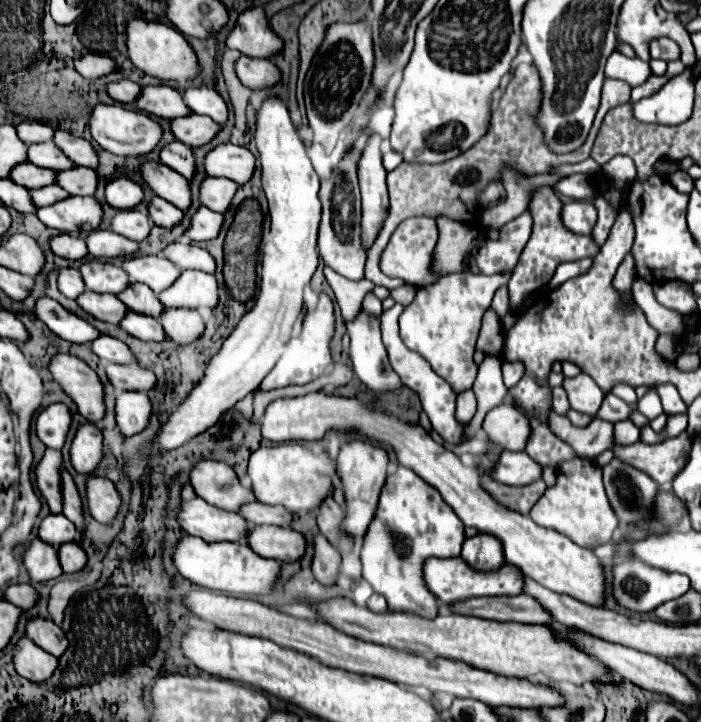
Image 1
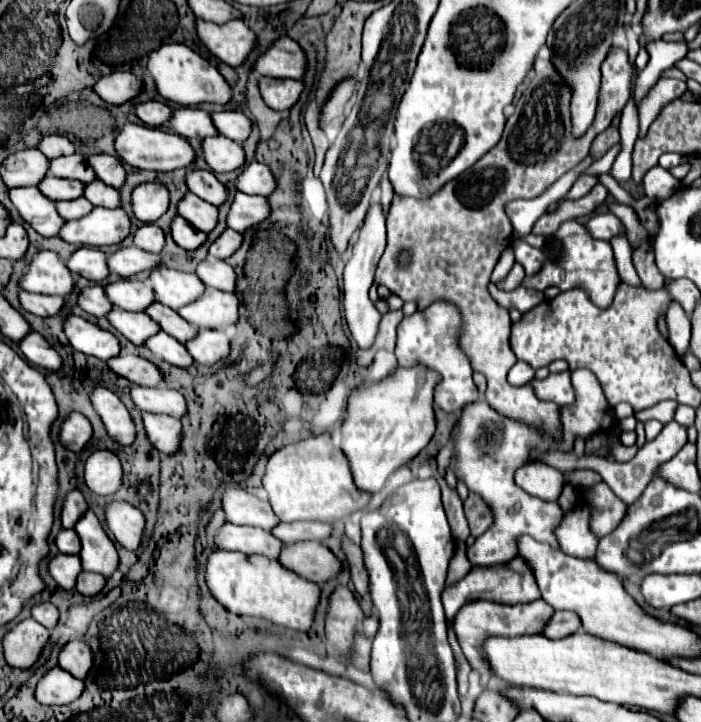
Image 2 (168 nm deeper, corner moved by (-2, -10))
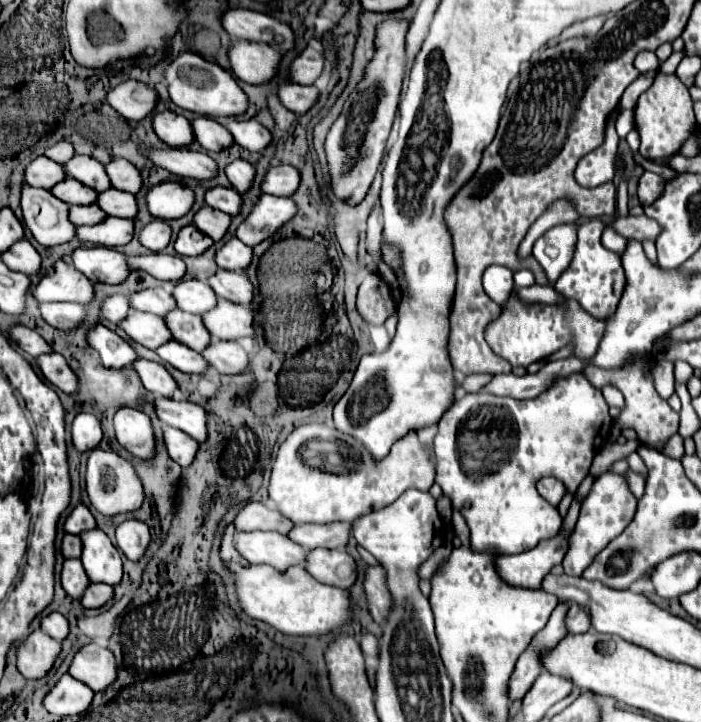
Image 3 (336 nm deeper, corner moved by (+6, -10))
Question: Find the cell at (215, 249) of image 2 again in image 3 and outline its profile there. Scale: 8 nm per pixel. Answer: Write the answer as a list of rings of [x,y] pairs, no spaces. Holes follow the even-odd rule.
[[[231,237],[229,241],[223,243],[221,249],[215,253],[215,263],[221,269],[231,269],[231,271],[245,271],[245,267],[251,263],[251,247],[239,241],[237,237]]]

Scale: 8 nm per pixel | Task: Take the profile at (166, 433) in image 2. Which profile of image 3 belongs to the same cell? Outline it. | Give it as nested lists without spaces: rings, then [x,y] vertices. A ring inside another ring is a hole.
[[[163,425],[163,441],[169,457],[175,463],[179,463],[181,467],[187,467],[189,461],[193,461],[193,455],[197,453],[197,441],[187,433],[177,431],[175,427]]]

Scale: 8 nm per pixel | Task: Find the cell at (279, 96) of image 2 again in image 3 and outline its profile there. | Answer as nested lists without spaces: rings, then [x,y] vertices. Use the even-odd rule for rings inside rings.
[[[283,83],[277,87],[277,97],[293,113],[305,113],[315,101],[317,101],[317,87],[309,85],[295,85],[295,83]]]

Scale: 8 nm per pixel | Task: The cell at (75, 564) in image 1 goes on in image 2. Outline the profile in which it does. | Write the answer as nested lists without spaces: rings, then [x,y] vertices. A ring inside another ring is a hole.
[[[83,571],[77,579],[77,591],[81,595],[87,595],[87,597],[93,597],[97,595],[101,589],[105,587],[105,577],[103,575],[97,575],[97,573],[89,573],[89,571]]]

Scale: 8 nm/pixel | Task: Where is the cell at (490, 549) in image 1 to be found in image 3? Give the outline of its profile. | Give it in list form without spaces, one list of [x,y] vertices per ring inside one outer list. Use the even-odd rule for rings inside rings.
[[[573,373],[573,375],[569,375],[569,377],[565,377],[565,379],[557,379],[557,383],[553,383],[553,387],[549,387],[549,391],[545,391],[545,395],[539,395],[539,397],[537,397],[537,399],[525,399],[525,401],[517,401],[517,399],[509,399],[509,397],[495,397],[495,395],[491,395],[491,393],[465,393],[465,391],[461,391],[461,389],[457,389],[457,391],[459,391],[459,393],[457,393],[457,395],[455,395],[455,401],[453,401],[453,405],[451,405],[451,407],[449,407],[449,409],[447,409],[447,411],[445,411],[445,413],[443,413],[443,417],[441,417],[441,421],[439,421],[439,429],[437,429],[437,435],[435,435],[435,455],[437,455],[437,477],[435,477],[435,481],[437,481],[437,483],[439,483],[439,485],[441,485],[441,489],[443,489],[443,493],[445,493],[445,495],[447,495],[447,497],[449,497],[449,499],[451,499],[451,503],[453,503],[453,507],[455,507],[455,509],[459,509],[459,511],[461,511],[461,513],[463,513],[463,517],[465,517],[465,521],[467,521],[467,525],[469,525],[469,531],[471,531],[471,535],[469,535],[469,543],[471,543],[471,549],[473,549],[473,551],[475,551],[475,553],[489,553],[489,555],[513,555],[513,553],[523,553],[523,551],[527,551],[527,549],[533,549],[533,547],[537,547],[537,543],[541,543],[541,541],[545,541],[545,539],[553,539],[553,537],[555,537],[555,535],[557,535],[557,533],[559,533],[559,529],[561,529],[561,521],[563,521],[563,517],[561,517],[561,515],[559,515],[559,511],[557,511],[557,507],[553,507],[553,505],[549,505],[549,503],[547,503],[547,501],[545,501],[545,499],[543,499],[543,497],[541,497],[541,495],[539,495],[539,493],[537,493],[537,489],[535,489],[535,483],[537,483],[537,479],[539,479],[539,477],[545,477],[545,475],[553,475],[553,477],[557,477],[557,479],[561,479],[561,481],[563,481],[563,483],[565,483],[565,487],[567,487],[567,489],[571,489],[571,491],[575,491],[575,489],[577,489],[577,487],[579,487],[579,483],[581,483],[581,481],[583,481],[583,479],[585,479],[585,477],[587,477],[587,475],[589,475],[589,467],[591,467],[591,461],[593,461],[593,457],[595,457],[595,453],[597,453],[597,451],[599,451],[599,447],[601,447],[601,445],[603,445],[603,443],[605,443],[605,439],[607,439],[607,437],[609,437],[609,429],[611,429],[611,417],[609,417],[609,407],[607,407],[607,403],[605,403],[605,399],[603,399],[603,395],[601,395],[601,391],[597,391],[597,389],[595,389],[595,387],[593,387],[593,385],[589,385],[589,381],[587,381],[587,379],[585,379],[585,375],[581,375],[581,373]],[[477,455],[479,455],[479,461],[481,461],[481,457],[483,457],[483,455],[511,455],[511,457],[509,457],[509,459],[505,459],[505,463],[499,463],[499,465],[497,465],[497,469],[495,469],[495,471],[491,471],[491,473],[477,473],[477,471],[475,471],[475,469],[473,469],[473,467],[469,467],[469,465],[463,465],[463,461],[475,461],[475,459],[477,459]]]

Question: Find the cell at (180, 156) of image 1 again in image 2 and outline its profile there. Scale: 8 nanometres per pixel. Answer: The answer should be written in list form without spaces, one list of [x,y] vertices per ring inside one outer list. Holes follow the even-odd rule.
[[[193,171],[187,175],[187,185],[189,191],[193,191],[197,197],[201,197],[203,201],[219,207],[227,201],[229,189],[217,181],[217,177],[209,171]]]

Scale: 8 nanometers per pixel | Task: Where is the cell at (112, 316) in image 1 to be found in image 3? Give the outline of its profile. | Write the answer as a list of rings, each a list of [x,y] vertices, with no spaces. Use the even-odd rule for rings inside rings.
[[[129,311],[129,315],[119,323],[119,327],[135,341],[147,349],[157,349],[161,343],[171,339],[163,317],[149,315],[143,311]]]

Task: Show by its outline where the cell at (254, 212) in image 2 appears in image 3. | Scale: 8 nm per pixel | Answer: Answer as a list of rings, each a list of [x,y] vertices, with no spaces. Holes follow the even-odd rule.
[[[259,195],[247,219],[237,227],[235,235],[249,247],[261,243],[271,233],[275,233],[283,223],[287,223],[297,213],[295,203],[289,197]]]

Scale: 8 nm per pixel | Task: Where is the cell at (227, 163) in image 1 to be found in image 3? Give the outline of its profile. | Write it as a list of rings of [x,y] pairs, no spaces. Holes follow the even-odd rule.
[[[291,165],[269,167],[261,181],[261,191],[269,195],[289,197],[299,187],[299,171]]]

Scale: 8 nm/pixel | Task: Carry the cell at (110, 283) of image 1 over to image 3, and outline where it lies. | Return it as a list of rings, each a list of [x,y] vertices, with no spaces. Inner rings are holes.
[[[143,289],[143,291],[133,291],[125,295],[129,301],[131,309],[153,313],[163,317],[165,311],[173,309],[173,297],[165,289]]]

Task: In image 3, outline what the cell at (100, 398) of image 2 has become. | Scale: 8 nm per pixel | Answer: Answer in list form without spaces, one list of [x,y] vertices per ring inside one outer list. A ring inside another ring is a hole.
[[[123,407],[115,413],[113,417],[113,427],[115,427],[115,437],[117,441],[133,455],[141,459],[151,459],[155,441],[153,441],[153,429],[151,421],[145,413]]]

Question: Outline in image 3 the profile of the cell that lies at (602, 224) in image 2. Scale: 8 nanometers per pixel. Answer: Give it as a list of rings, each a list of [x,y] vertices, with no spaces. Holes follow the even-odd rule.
[[[639,215],[639,217],[617,217],[617,219],[607,219],[605,221],[607,227],[613,227],[619,235],[623,235],[625,239],[655,239],[655,235],[659,233],[659,227],[653,219]]]

